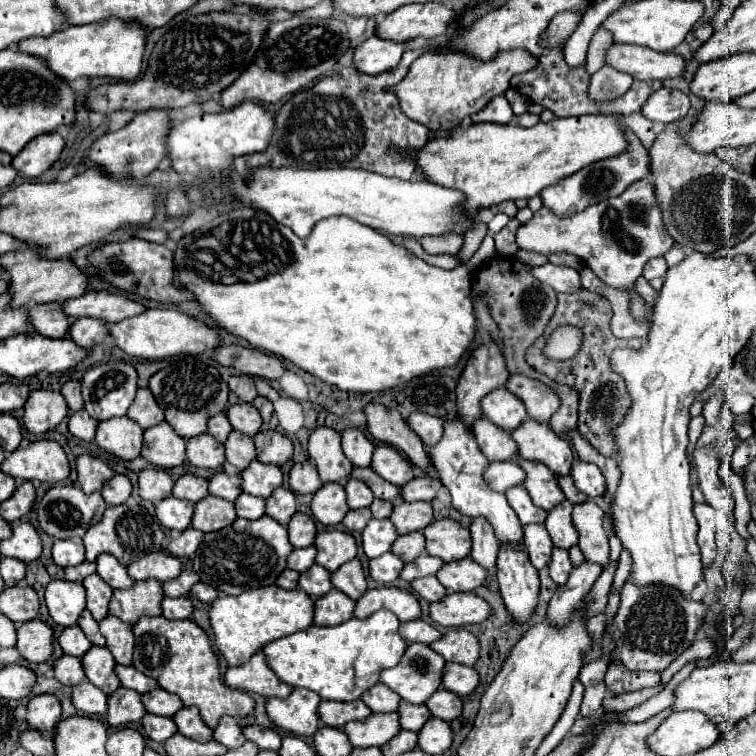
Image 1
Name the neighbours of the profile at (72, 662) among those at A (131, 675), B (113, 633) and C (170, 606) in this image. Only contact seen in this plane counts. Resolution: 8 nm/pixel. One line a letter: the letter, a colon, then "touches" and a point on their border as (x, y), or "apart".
A: apart
B: apart
C: apart

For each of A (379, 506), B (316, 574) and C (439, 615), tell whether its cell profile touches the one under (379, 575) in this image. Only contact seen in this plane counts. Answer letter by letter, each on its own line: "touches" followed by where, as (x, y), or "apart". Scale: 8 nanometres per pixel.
A: apart
B: apart
C: apart

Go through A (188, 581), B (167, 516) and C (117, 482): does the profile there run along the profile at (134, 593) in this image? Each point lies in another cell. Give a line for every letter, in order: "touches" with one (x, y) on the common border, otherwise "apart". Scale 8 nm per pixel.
A: touches (162, 590)
B: apart
C: apart

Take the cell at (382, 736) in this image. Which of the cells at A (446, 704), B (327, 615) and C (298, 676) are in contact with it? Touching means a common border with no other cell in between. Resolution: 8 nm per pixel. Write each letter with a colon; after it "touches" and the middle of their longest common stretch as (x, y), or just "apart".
A: apart
B: apart
C: apart

